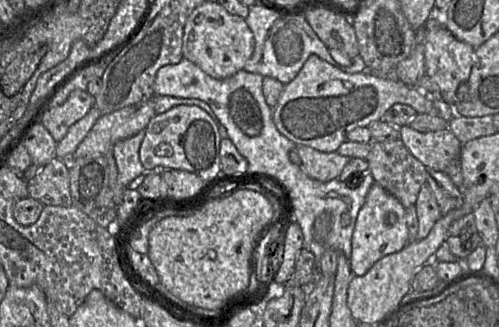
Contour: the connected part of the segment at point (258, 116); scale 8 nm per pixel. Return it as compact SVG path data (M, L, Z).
M245 89L235 91L230 98L230 116L237 127L247 136L256 137L263 127L261 110Z

